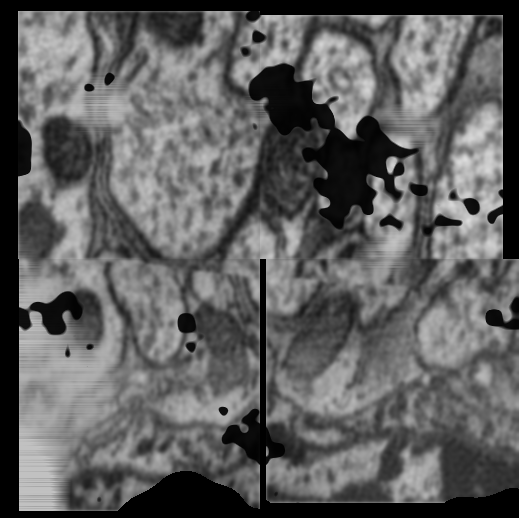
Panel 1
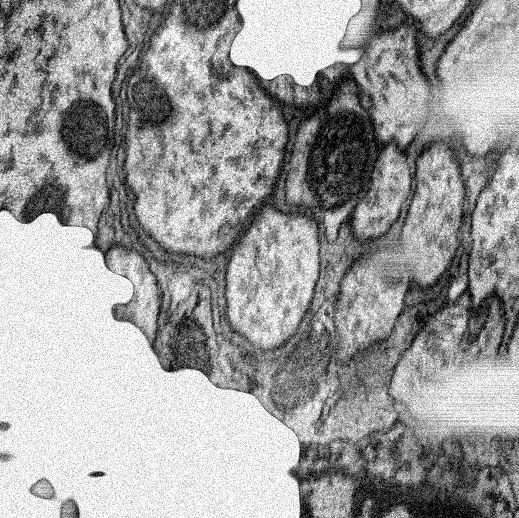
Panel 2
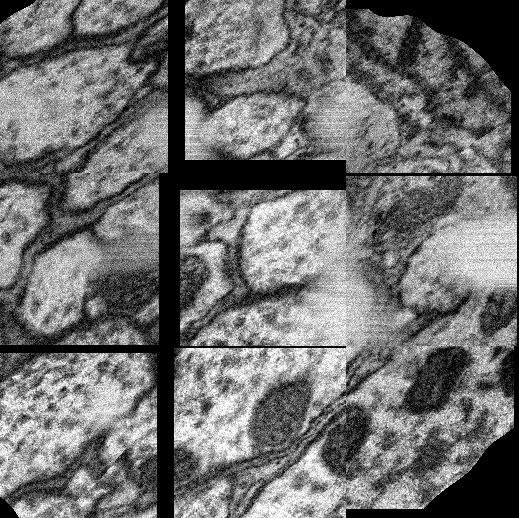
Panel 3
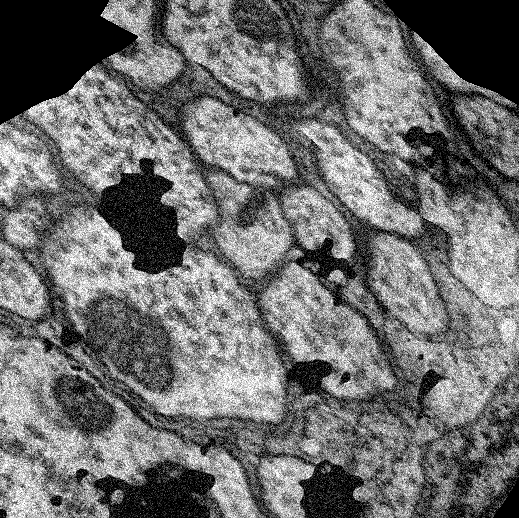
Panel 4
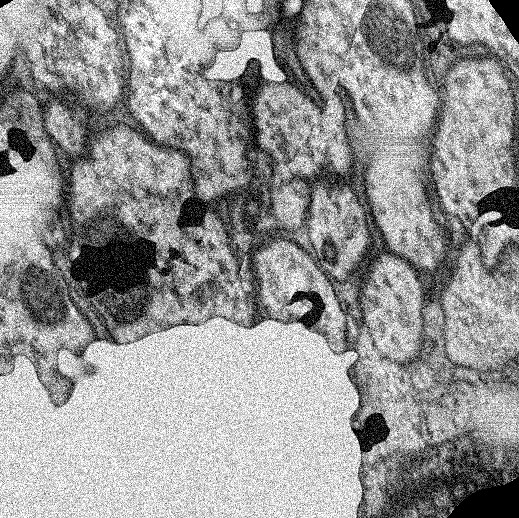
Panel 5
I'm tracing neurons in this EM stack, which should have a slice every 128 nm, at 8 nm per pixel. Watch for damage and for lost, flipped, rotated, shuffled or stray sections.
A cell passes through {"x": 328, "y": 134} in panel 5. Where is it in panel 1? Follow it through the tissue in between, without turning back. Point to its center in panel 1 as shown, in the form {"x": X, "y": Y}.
{"x": 338, "y": 69}

